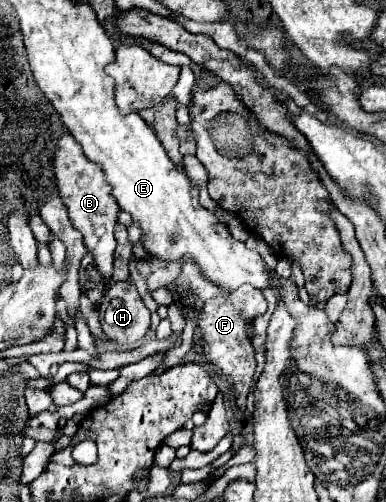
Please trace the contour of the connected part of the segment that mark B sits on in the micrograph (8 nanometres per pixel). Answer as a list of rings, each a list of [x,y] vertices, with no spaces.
[[[64,134],[58,140],[58,146],[54,150],[54,160],[52,160],[52,172],[62,196],[62,202],[68,208],[68,216],[72,226],[82,234],[84,246],[86,250],[92,254],[94,258],[94,266],[98,268],[98,272],[102,274],[106,286],[112,278],[112,262],[114,262],[114,248],[116,248],[116,240],[114,240],[114,224],[116,224],[116,216],[118,216],[118,204],[116,200],[110,198],[110,184],[104,178],[104,172],[100,170],[98,164],[90,162],[80,144],[76,144],[76,140],[70,134]]]

